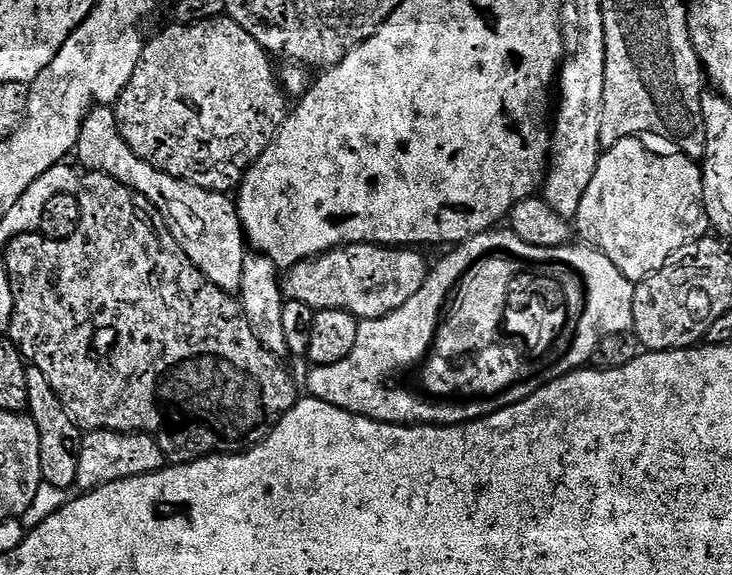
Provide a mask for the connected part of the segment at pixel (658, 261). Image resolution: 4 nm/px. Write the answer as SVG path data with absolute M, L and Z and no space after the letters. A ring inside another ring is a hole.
M631 136L601 155L574 221L579 239L610 258L633 282L653 276L677 252L710 232L703 208L701 165L683 154L659 156L644 144L643 139Z

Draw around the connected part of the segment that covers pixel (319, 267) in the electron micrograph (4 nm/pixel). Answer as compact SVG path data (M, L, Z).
M345 244L342 248L333 248L331 252L323 252L321 256L311 260L298 262L283 273L284 299L306 302L306 306L310 306L316 312L346 310L354 314L359 321L394 314L394 310L410 302L410 298L414 298L414 294L422 290L422 282L426 282L430 271L430 260L427 260L420 252L423 251L412 246L385 246L383 244Z

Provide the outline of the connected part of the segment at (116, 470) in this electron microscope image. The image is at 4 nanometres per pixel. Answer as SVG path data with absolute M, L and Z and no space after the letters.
M84 432L78 454L78 478L75 487L84 492L93 492L110 482L157 472L165 464L162 446L158 446L156 439L145 432Z

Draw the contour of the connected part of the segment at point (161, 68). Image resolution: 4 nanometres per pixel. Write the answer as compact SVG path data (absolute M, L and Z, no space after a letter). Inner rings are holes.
M227 14L216 16L213 20L197 24L175 22L169 24L169 28L161 30L160 36L154 37L153 40L151 37L145 43L138 66L134 70L126 90L122 90L122 94L116 99L114 111L120 136L126 142L126 146L130 146L130 150L134 150L134 154L138 154L138 158L142 158L142 162L150 162L150 166L154 166L166 174L178 176L181 180L190 182L194 186L202 186L202 190L231 193L233 190L239 189L244 173L272 145L272 141L279 134L280 127L284 125L290 111L289 97L280 86L277 69L275 67L272 69L273 57L253 36L246 34L246 30L242 30L242 26L238 26L238 22L234 22L231 16Z

